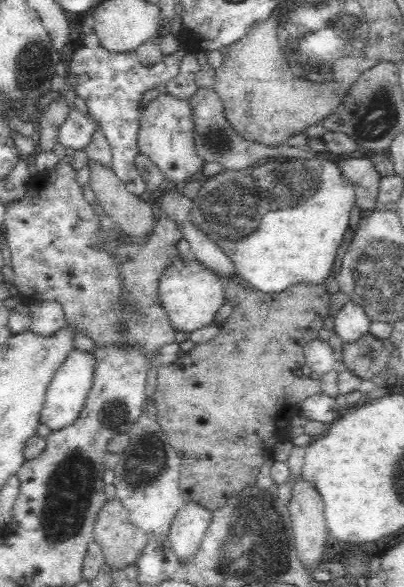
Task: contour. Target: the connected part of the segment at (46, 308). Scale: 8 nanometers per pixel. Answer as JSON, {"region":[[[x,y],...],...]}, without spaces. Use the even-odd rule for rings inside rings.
{"region":[[[53,301],[29,302],[31,332],[41,337],[51,337],[69,326],[61,304]]]}

